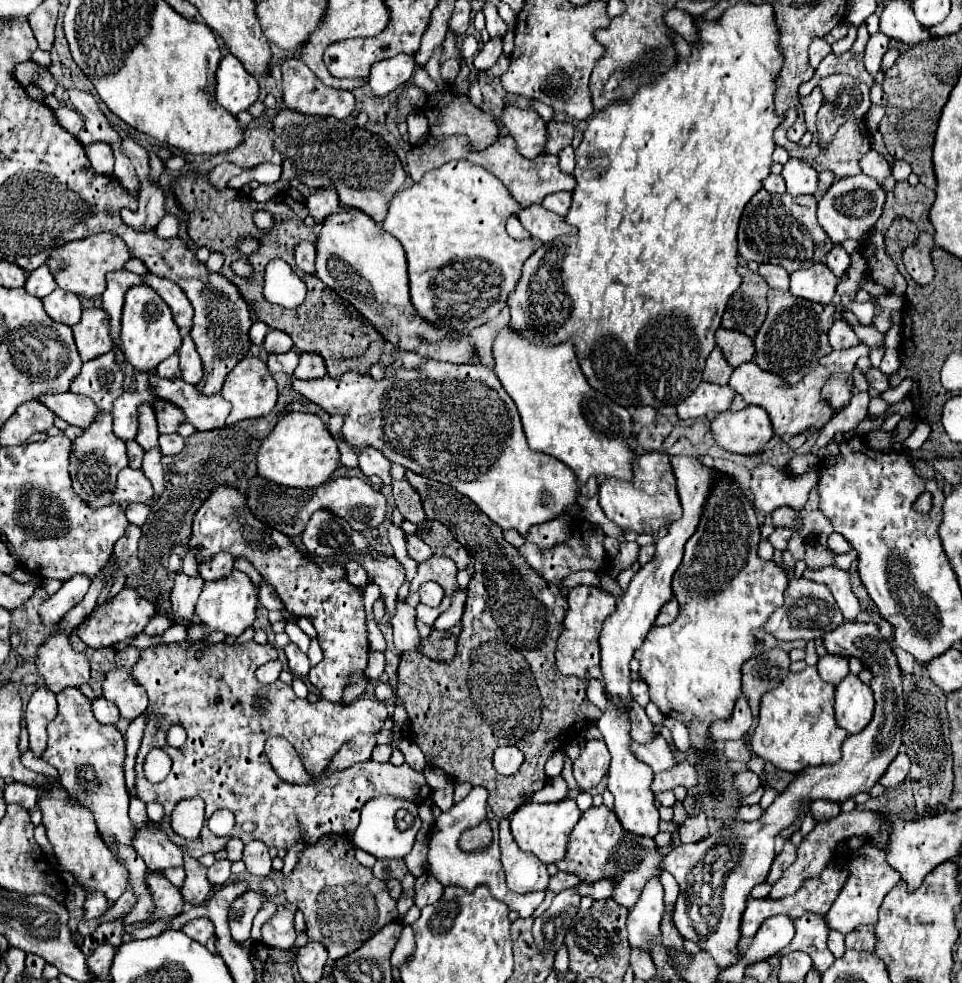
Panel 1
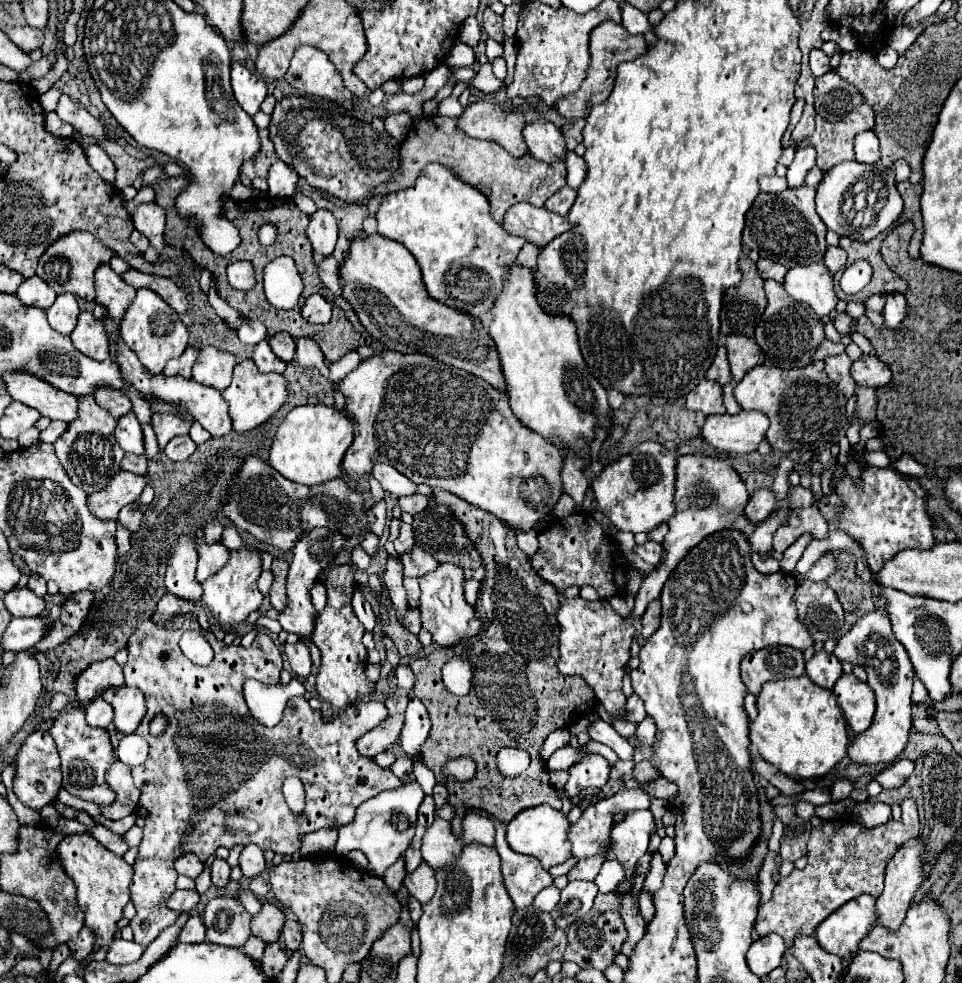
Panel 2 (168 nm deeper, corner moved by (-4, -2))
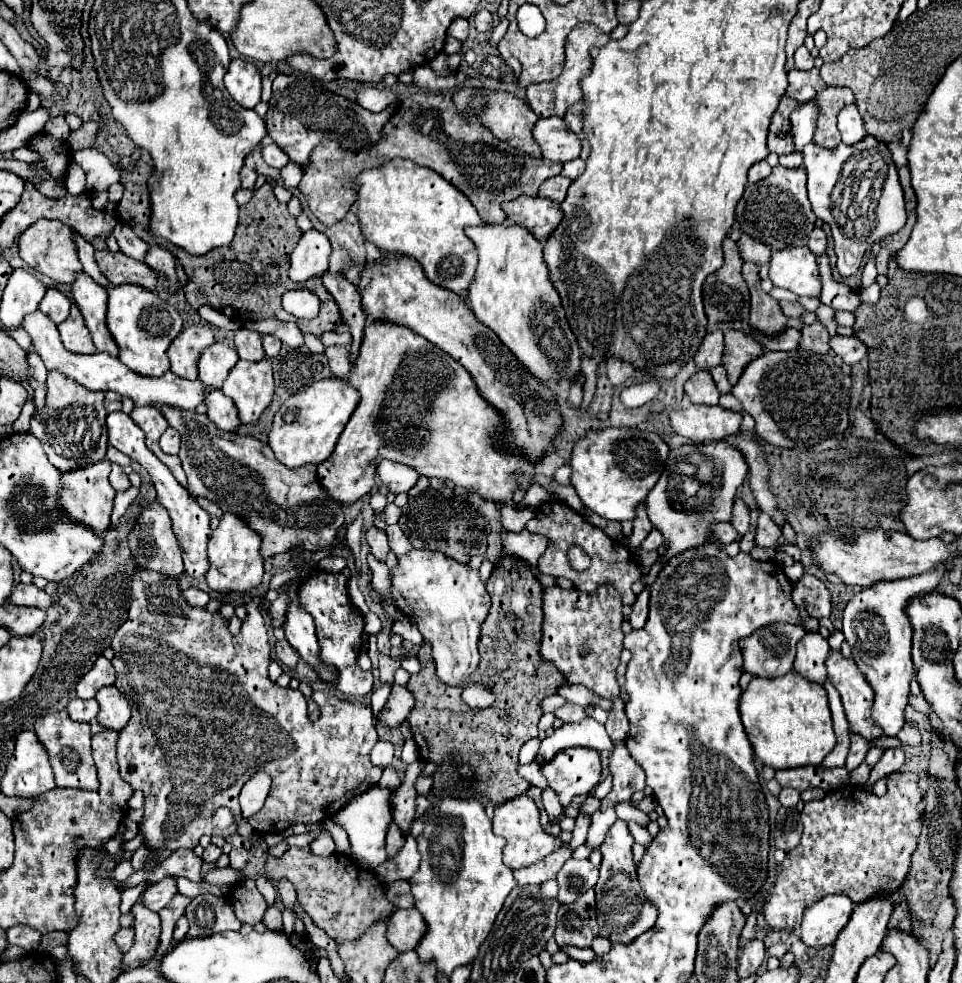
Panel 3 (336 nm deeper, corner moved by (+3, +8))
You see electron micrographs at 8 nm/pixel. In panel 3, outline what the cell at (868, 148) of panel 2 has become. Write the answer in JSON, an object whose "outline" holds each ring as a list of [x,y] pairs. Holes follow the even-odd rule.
{"outline":[[[845,105],[839,111],[839,115],[837,115],[837,129],[841,133],[843,143],[847,143],[847,145],[853,145],[853,143],[861,141],[861,137],[865,137],[865,133],[867,133],[855,105]]]}

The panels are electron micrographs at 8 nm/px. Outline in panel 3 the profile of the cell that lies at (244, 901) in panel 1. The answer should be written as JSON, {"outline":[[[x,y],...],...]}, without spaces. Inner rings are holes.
{"outline":[[[211,893],[197,895],[185,909],[185,917],[189,919],[187,939],[193,937],[209,937],[221,931],[239,931],[241,921],[233,917],[233,909],[223,897],[215,897]]]}

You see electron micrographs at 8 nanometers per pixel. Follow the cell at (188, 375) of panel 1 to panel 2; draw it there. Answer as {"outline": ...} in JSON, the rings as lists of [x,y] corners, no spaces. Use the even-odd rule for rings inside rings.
{"outline":[[[200,347],[198,359],[192,367],[192,379],[202,385],[224,391],[230,385],[234,365],[236,359],[232,353],[216,347]]]}

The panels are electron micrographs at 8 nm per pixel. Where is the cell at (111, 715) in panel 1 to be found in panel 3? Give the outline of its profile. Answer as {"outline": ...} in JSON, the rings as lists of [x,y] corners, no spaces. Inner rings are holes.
{"outline":[[[71,699],[69,705],[67,705],[67,713],[73,721],[79,721],[79,723],[89,723],[91,719],[97,717],[97,701],[95,699]]]}

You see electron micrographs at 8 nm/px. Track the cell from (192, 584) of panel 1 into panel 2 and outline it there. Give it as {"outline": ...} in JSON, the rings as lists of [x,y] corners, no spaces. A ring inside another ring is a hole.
{"outline":[[[184,535],[178,539],[176,547],[170,551],[164,583],[166,589],[186,601],[200,601],[202,585],[196,581],[198,551],[196,545]]]}

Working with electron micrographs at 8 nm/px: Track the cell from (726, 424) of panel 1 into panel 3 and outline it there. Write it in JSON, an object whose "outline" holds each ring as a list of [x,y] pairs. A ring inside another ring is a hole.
{"outline":[[[689,405],[669,411],[669,423],[677,435],[691,439],[691,443],[705,443],[735,435],[741,427],[741,415],[719,405]]]}

